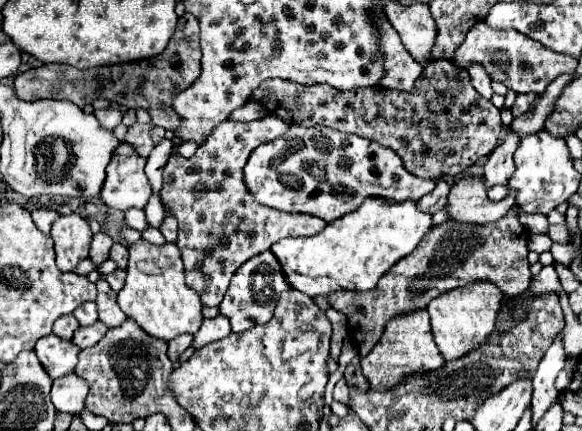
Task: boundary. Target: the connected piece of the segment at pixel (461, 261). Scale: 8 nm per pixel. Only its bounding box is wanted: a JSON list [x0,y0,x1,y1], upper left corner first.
[327,207,531,355]

